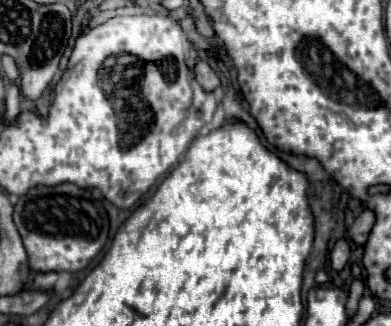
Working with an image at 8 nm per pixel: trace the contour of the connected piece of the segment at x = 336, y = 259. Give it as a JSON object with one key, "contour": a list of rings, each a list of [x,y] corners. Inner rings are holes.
{"contour":[[[342,237],[342,239],[338,239],[338,241],[336,241],[336,245],[334,245],[332,253],[330,253],[332,269],[342,271],[342,269],[346,267],[348,259],[350,259],[350,241],[348,241],[346,237]]]}

